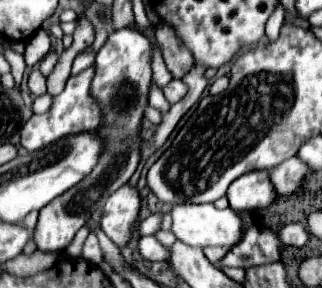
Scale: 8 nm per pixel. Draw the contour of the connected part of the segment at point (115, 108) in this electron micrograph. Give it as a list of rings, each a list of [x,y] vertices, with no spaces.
[[[116,30],[98,50],[94,66],[96,80],[92,82],[92,94],[98,96],[100,104],[104,104],[104,112],[108,112],[108,120],[104,120],[104,128],[100,128],[100,132],[108,136],[108,152],[104,152],[100,164],[86,180],[82,180],[80,184],[76,184],[76,188],[70,188],[64,196],[58,196],[56,200],[52,200],[52,204],[46,204],[40,210],[40,218],[34,228],[34,242],[42,252],[56,254],[66,250],[76,232],[90,218],[90,212],[98,210],[102,200],[106,200],[112,192],[116,192],[130,180],[140,160],[142,146],[138,144],[136,134],[140,130],[142,112],[148,102],[148,86],[152,82],[152,44],[136,30]]]

